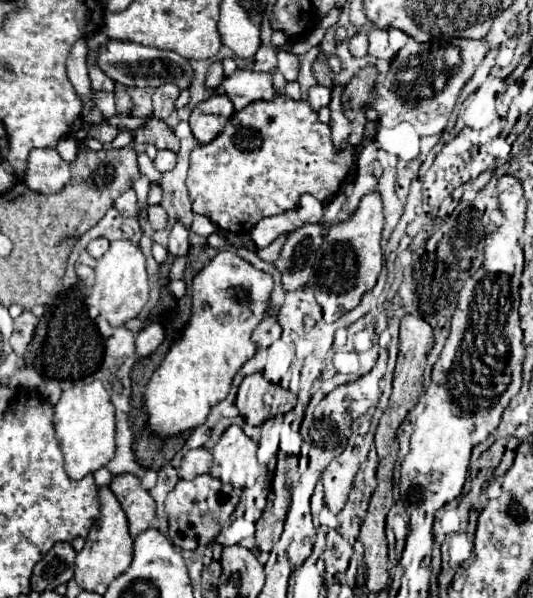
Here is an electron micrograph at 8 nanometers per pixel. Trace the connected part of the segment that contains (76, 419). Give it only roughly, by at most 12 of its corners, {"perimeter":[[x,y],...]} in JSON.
{"perimeter":[[101,381],[67,387],[55,433],[71,479],[115,455],[115,407]]}

